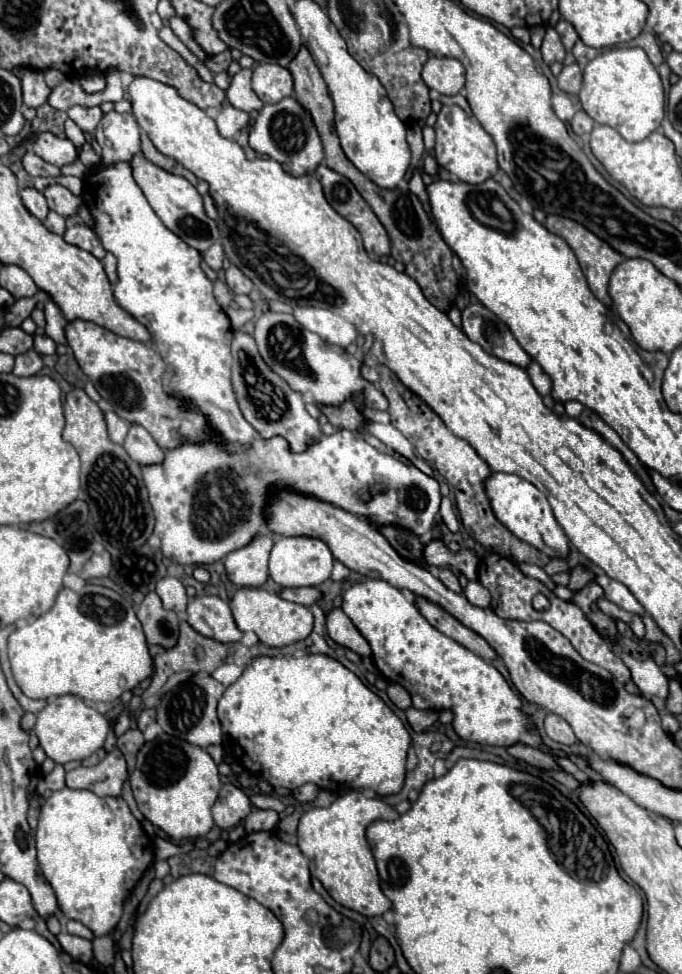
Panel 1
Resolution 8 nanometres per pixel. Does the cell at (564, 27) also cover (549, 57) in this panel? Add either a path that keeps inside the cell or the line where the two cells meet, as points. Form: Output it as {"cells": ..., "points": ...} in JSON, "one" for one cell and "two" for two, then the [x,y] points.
{"cells":"two","points":[[554,27],[567,51]]}

